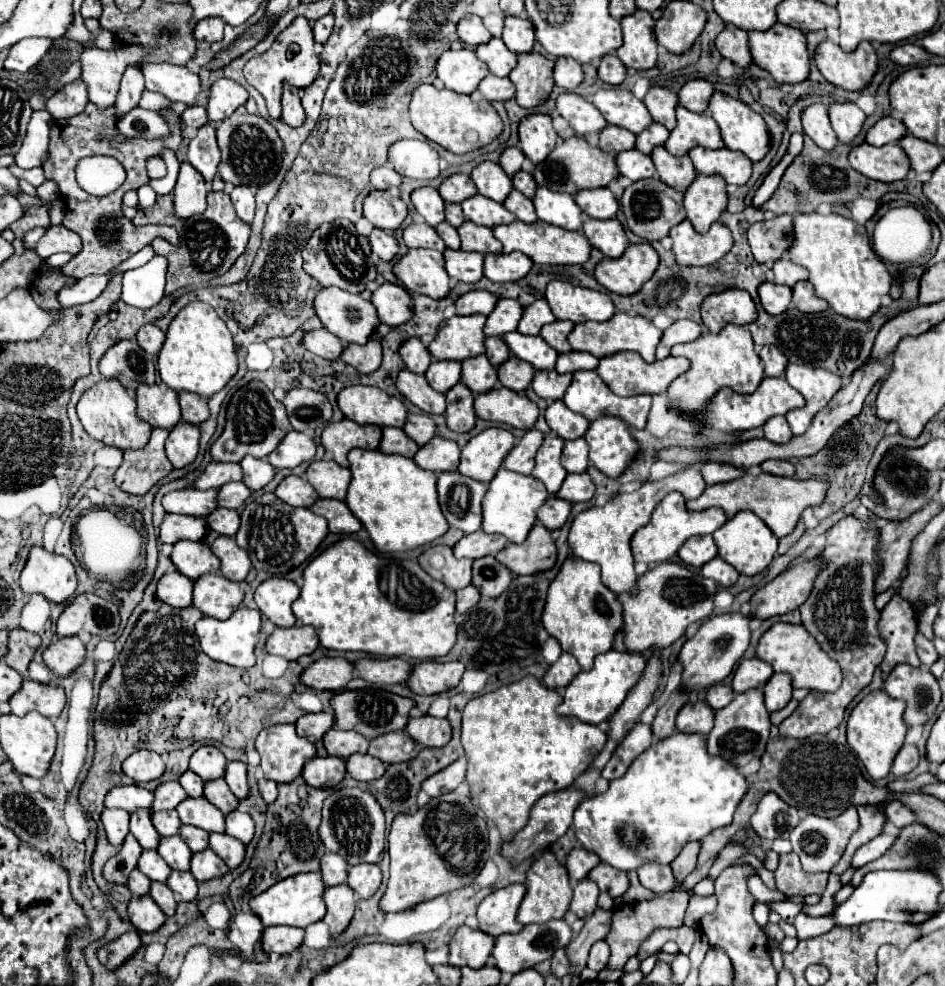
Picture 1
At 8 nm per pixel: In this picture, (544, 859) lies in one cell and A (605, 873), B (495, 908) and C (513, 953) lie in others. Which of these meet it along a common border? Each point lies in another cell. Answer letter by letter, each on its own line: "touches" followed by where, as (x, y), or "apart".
A: apart
B: touches (519, 906)
C: touches (543, 923)

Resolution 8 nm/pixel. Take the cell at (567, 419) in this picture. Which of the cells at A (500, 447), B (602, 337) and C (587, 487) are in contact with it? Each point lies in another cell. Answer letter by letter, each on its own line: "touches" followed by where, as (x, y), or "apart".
A: apart
B: apart
C: apart

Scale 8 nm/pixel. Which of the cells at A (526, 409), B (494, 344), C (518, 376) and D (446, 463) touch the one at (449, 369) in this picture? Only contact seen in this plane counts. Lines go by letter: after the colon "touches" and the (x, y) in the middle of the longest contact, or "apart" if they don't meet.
A: apart
B: apart
C: apart
D: apart

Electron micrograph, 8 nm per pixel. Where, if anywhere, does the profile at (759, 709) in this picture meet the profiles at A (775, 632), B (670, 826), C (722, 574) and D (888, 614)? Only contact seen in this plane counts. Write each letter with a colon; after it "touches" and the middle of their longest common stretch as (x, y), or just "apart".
A: apart
B: touches (718, 755)
C: apart
D: apart

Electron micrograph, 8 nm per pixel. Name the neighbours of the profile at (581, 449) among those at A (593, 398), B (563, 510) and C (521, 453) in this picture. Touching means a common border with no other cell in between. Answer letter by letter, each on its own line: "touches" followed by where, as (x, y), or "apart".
A: apart
B: apart
C: apart

